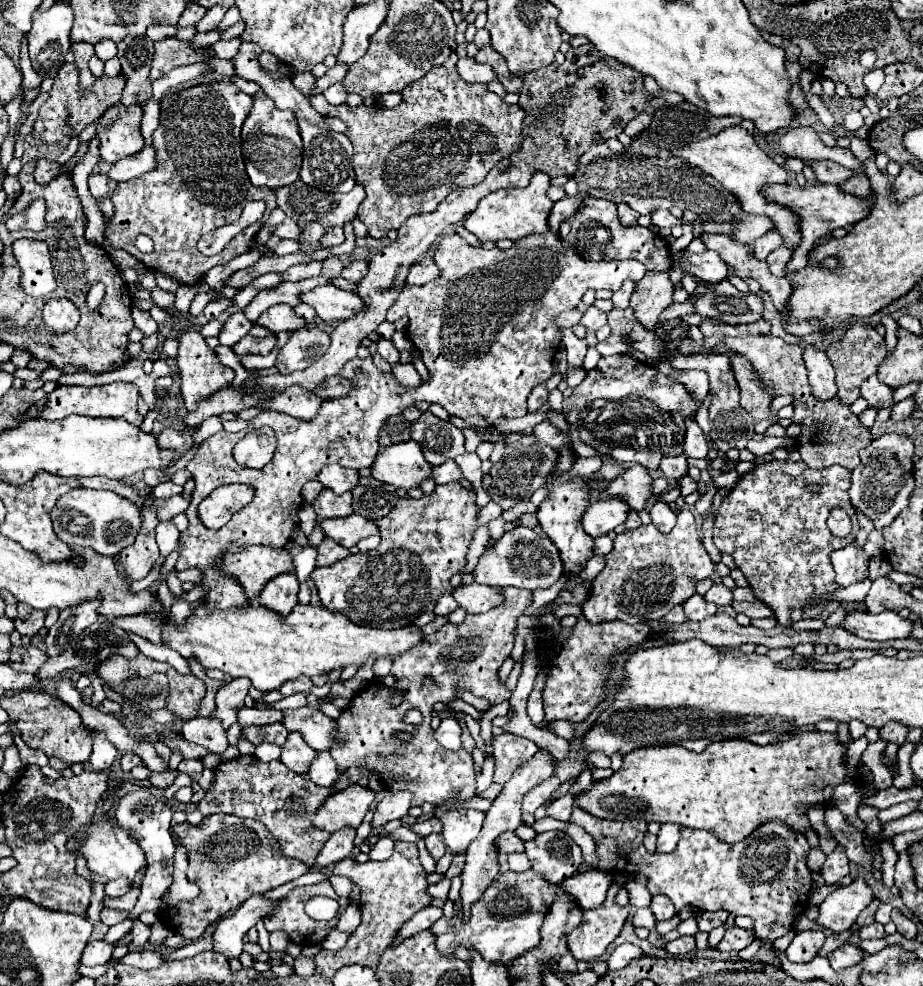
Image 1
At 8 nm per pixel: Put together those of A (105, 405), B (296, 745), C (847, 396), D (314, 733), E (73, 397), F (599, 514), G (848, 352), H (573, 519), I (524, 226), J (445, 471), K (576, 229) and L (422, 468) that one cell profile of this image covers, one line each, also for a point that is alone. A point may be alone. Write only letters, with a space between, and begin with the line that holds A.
A E
B
C G
D
F
H
I
J
K
L

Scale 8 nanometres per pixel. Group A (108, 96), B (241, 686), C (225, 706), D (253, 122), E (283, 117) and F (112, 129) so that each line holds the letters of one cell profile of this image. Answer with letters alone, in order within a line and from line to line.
A
B C
D E
F

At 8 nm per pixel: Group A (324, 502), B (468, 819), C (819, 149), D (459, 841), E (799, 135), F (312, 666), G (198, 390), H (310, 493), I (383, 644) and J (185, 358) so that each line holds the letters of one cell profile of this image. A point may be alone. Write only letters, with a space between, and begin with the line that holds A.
A
B D
C E
F I
G J
H

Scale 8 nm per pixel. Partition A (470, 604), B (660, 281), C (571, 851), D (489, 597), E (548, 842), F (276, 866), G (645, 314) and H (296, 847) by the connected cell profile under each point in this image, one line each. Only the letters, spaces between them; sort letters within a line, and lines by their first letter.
A D
B G
C E
F
H

